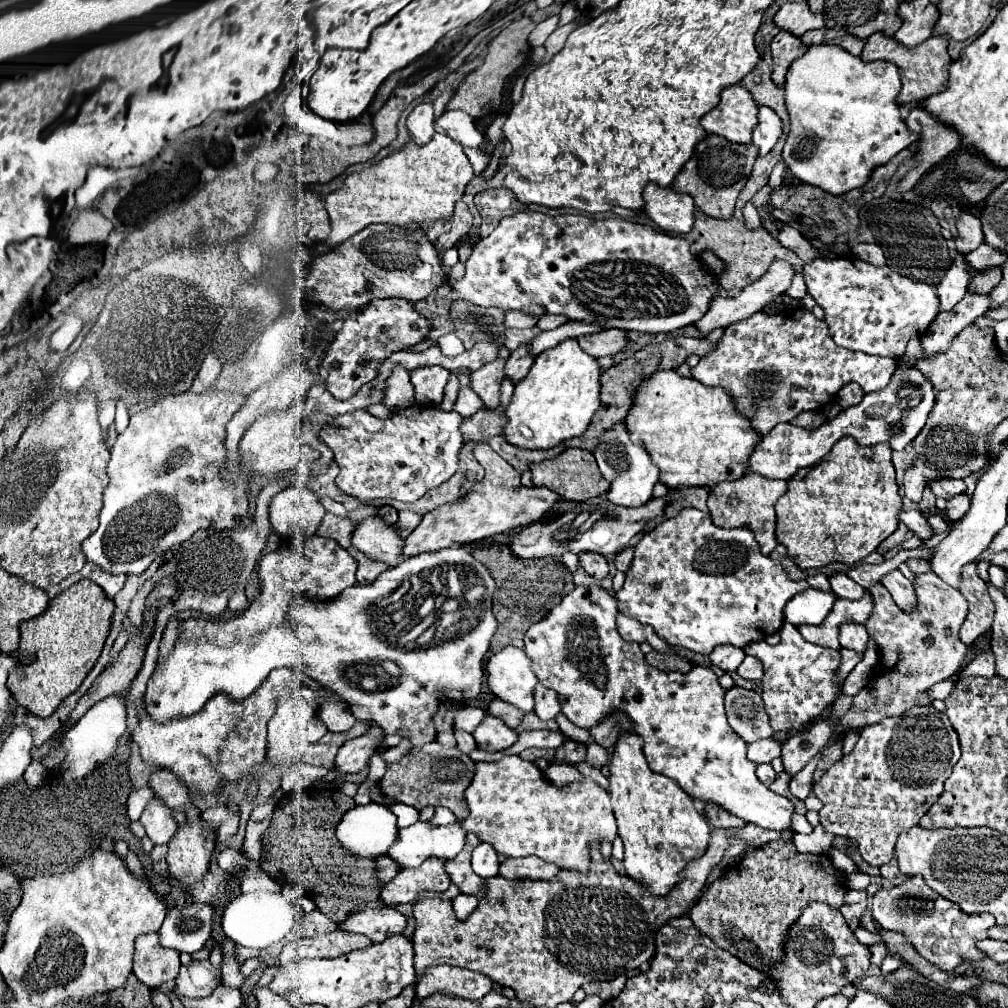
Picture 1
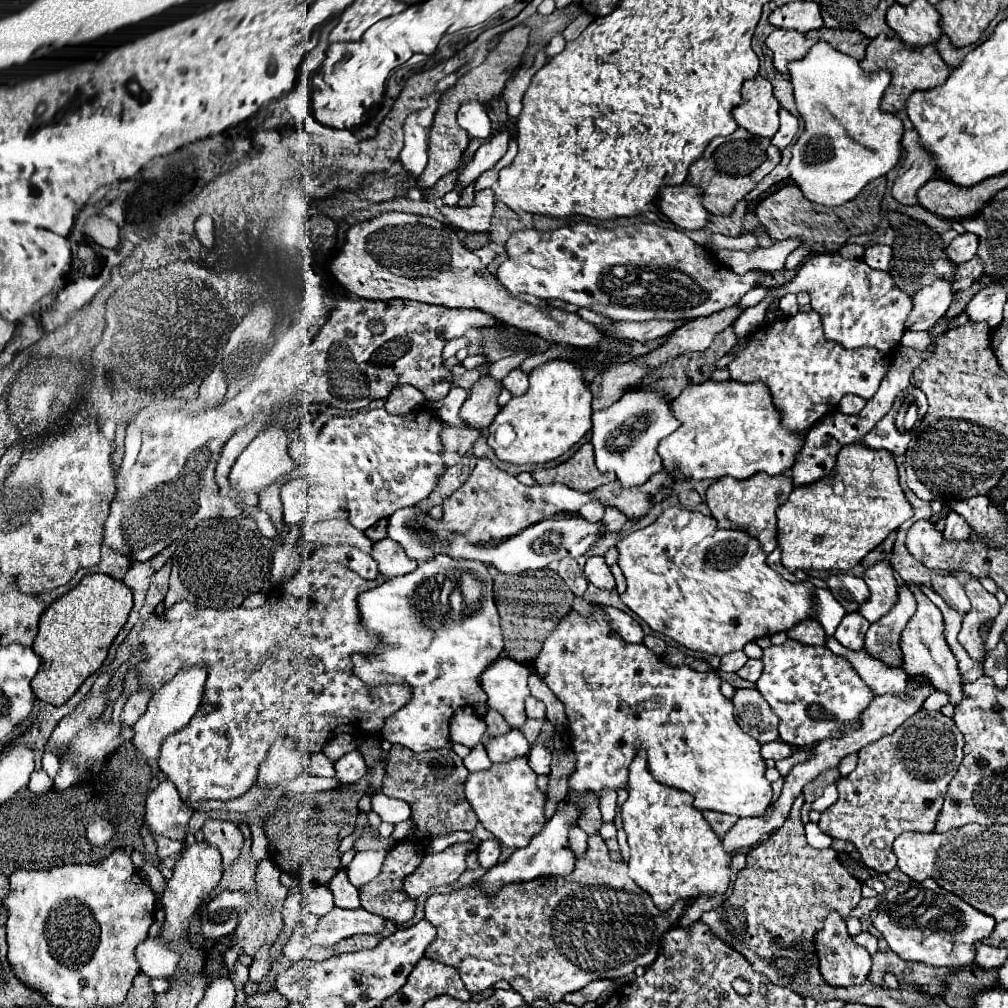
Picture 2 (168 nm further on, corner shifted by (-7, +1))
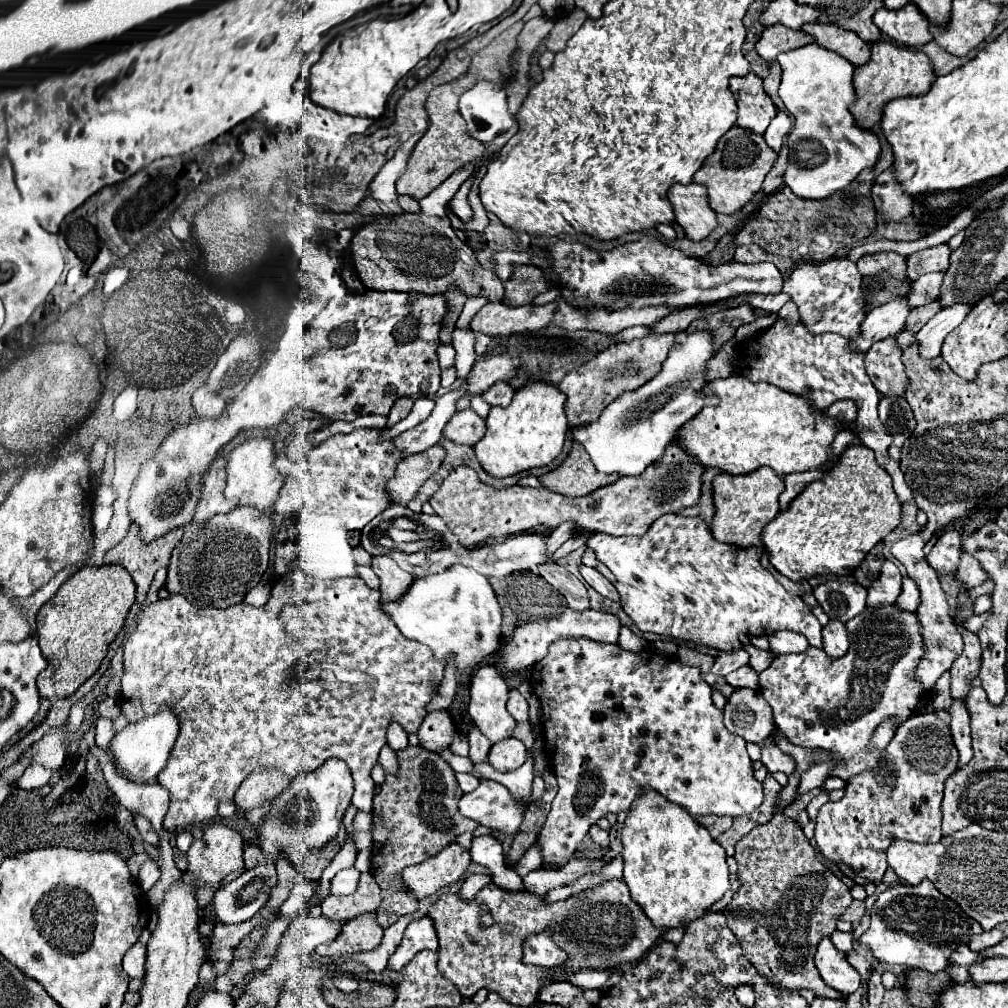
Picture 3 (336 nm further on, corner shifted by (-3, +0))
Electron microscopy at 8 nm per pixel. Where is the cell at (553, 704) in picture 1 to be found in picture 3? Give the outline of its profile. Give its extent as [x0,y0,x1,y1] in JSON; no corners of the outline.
[507,689,529,721]

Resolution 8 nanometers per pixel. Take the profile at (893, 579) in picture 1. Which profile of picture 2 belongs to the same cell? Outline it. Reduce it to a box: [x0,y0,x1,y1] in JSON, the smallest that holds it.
[901,584,961,706]

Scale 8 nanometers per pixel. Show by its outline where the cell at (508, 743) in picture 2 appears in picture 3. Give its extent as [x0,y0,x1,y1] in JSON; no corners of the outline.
[489,737,527,771]

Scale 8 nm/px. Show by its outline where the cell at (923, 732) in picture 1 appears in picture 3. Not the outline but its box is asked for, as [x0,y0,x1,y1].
[815,713,959,883]

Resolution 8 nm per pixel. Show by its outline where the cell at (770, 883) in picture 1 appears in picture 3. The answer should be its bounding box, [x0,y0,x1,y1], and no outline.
[723,813,851,999]

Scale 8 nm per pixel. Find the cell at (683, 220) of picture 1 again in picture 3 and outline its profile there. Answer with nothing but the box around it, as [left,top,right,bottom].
[669,183,717,241]

